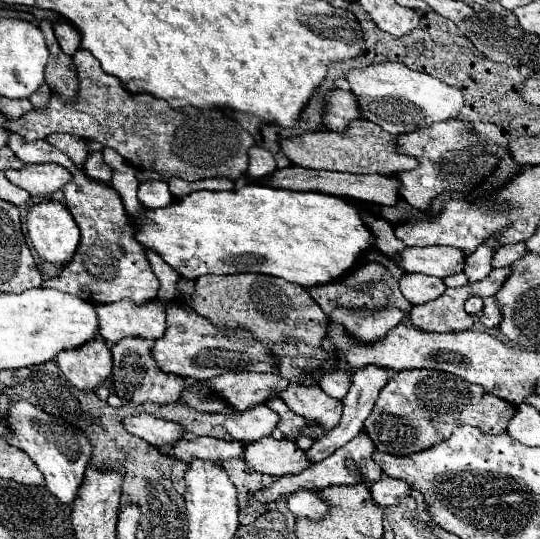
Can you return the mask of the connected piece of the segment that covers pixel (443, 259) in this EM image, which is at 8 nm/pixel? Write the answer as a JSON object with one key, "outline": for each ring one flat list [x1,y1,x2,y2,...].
{"outline":[[407,247,403,257,395,263,407,273,425,273,435,277,449,277,465,269,467,253,455,247]]}

